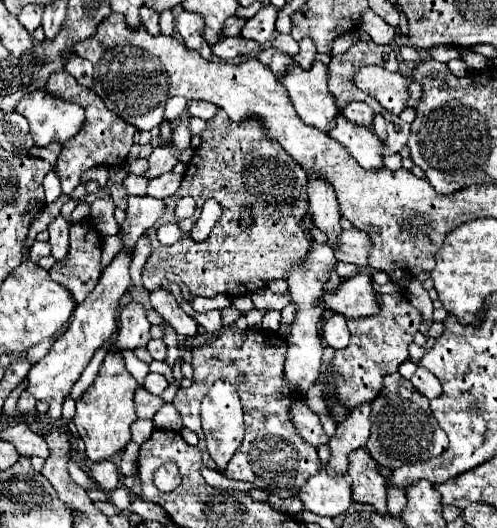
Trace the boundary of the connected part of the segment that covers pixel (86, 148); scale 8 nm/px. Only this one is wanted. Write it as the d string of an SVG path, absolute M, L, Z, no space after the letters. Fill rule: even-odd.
M66 70L56 72L48 80L46 92L50 96L74 102L86 110L84 126L80 128L80 132L74 138L70 138L62 144L62 154L60 154L56 168L54 168L54 172L58 172L64 194L70 195L81 183L80 174L92 166L124 166L126 164L126 158L128 158L130 146L134 144L134 134L136 134L136 128L132 124L126 124L120 116L112 114L92 90L82 88Z

